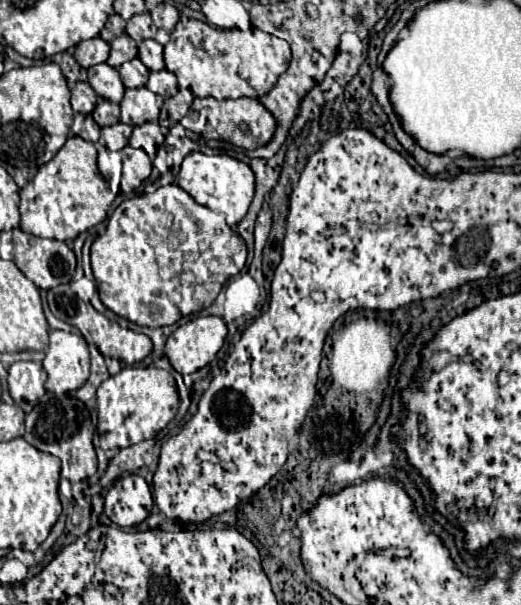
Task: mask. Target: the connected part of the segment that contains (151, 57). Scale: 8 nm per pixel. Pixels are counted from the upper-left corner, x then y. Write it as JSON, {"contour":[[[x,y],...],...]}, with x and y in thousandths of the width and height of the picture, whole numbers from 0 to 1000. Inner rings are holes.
{"contour":[[[296,64],[273,68],[273,71],[265,74],[265,98],[269,98],[288,117],[311,117],[311,114],[315,114],[311,74],[299,71]]]}

